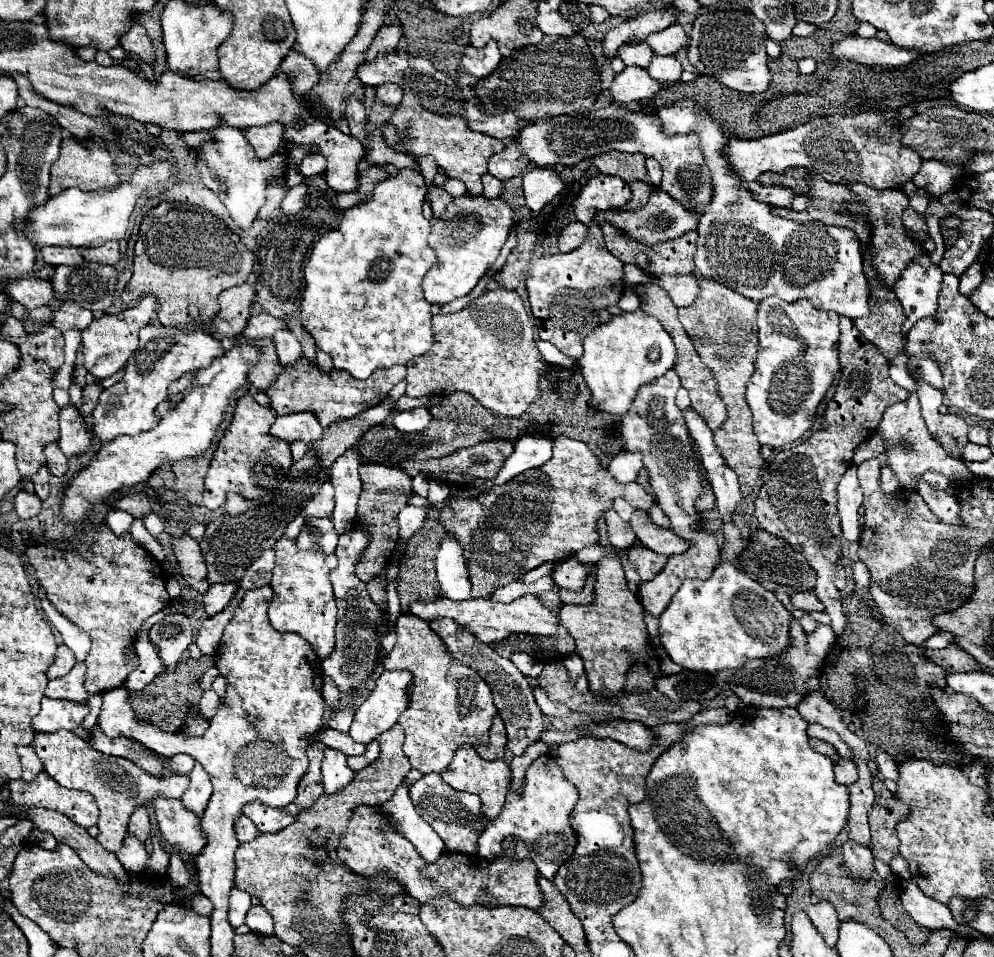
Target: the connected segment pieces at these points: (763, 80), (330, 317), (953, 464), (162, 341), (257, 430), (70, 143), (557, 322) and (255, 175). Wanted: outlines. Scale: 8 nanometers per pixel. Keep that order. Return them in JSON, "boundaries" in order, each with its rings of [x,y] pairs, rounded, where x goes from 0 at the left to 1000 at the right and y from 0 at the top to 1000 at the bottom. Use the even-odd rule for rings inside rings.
{"boundaries":[[[[710,9],[710,14],[702,16],[696,26],[696,32],[694,32],[692,62],[704,78],[718,80],[726,89],[730,89],[738,95],[744,95],[744,97],[767,97],[767,95],[771,95],[771,91],[775,87],[769,26],[753,9]]],[[[404,177],[398,185],[390,185],[388,189],[380,191],[374,200],[374,206],[360,216],[352,216],[346,220],[346,229],[344,229],[344,237],[330,241],[328,246],[322,248],[322,252],[316,256],[308,281],[306,281],[306,289],[308,289],[308,302],[306,302],[306,310],[302,317],[302,327],[300,333],[304,333],[304,340],[310,342],[310,348],[314,350],[316,358],[320,365],[324,365],[326,369],[330,369],[336,377],[338,386],[344,388],[352,388],[358,396],[368,396],[374,392],[376,386],[380,383],[394,383],[394,381],[408,381],[414,373],[423,373],[427,369],[431,369],[431,365],[437,358],[437,348],[435,348],[435,319],[427,312],[427,304],[425,304],[425,289],[429,287],[429,283],[439,277],[439,262],[431,256],[431,246],[433,246],[433,231],[425,225],[425,214],[427,214],[427,206],[429,206],[429,191],[427,185],[419,179],[412,177]]],[[[915,411],[915,415],[909,421],[901,421],[895,423],[889,429],[889,436],[883,444],[881,450],[889,463],[891,463],[891,486],[901,494],[901,498],[905,501],[905,507],[909,511],[924,511],[924,501],[926,496],[930,496],[932,492],[940,492],[940,494],[948,494],[950,498],[954,498],[958,505],[968,505],[968,503],[976,503],[982,496],[972,488],[972,484],[968,480],[960,480],[954,478],[950,473],[950,469],[944,469],[938,461],[938,457],[934,457],[934,448],[930,448],[930,438],[926,436],[926,421],[922,419],[922,411]]],[[[151,338],[141,344],[141,361],[129,375],[123,398],[103,409],[99,423],[91,434],[93,452],[101,463],[109,463],[119,455],[141,455],[143,450],[153,448],[153,444],[157,444],[155,427],[165,419],[165,415],[169,415],[169,402],[189,388],[209,383],[213,375],[225,369],[223,358],[207,348],[207,344],[209,342],[199,340],[197,346],[181,346],[161,338]]],[[[241,415],[235,438],[231,446],[227,448],[215,480],[211,484],[211,490],[205,501],[205,528],[209,532],[219,532],[227,526],[227,517],[231,513],[239,515],[245,521],[260,521],[268,517],[268,511],[276,511],[280,505],[280,498],[286,498],[294,486],[294,473],[292,465],[284,459],[276,459],[272,455],[272,444],[278,438],[276,429],[270,425],[264,425],[258,421],[256,415]],[[264,486],[272,486],[274,496],[266,492]]],[[[64,145],[60,152],[60,164],[52,172],[52,191],[50,191],[50,204],[58,204],[60,200],[68,195],[78,195],[82,200],[97,200],[103,195],[119,193],[121,191],[121,181],[119,175],[109,160],[109,156],[103,149],[97,147],[87,147],[80,149],[76,145]]],[[[594,233],[594,243],[588,256],[575,264],[547,266],[531,283],[529,302],[539,335],[545,335],[541,350],[557,358],[567,371],[581,375],[586,371],[586,356],[604,340],[604,325],[622,319],[628,298],[628,277],[610,260],[608,246],[602,235]]],[[[219,131],[215,137],[211,137],[215,143],[215,149],[205,149],[199,154],[199,179],[203,185],[203,191],[213,197],[221,210],[229,216],[229,223],[233,231],[241,239],[249,239],[256,229],[260,227],[260,218],[266,214],[266,197],[268,189],[272,185],[286,183],[286,162],[274,162],[270,166],[260,166],[254,152],[245,143],[243,135]]]]}

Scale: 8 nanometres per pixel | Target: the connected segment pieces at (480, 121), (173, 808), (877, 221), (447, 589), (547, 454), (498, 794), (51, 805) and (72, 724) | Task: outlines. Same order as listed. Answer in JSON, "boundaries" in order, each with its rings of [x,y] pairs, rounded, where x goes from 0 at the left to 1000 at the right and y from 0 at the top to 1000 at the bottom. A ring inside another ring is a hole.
{"boundaries":[[[[475,106],[469,108],[469,118],[471,118],[471,131],[475,137],[483,137],[499,145],[519,145],[523,135],[527,135],[529,131],[541,129],[541,126],[531,126],[527,122],[521,122],[517,116],[495,120],[485,116],[483,110]]],[[[157,835],[155,850],[165,877],[179,891],[197,893],[205,885],[201,856],[193,847],[185,845],[181,835]]],[[[859,191],[855,195],[857,200],[863,202],[865,212],[857,212],[853,214],[853,220],[857,223],[869,223],[879,237],[879,246],[877,246],[877,254],[879,254],[879,279],[883,281],[883,287],[889,292],[891,298],[899,298],[905,289],[905,285],[924,269],[934,266],[928,256],[924,256],[920,250],[915,250],[911,246],[911,239],[907,237],[907,223],[913,216],[913,206],[903,200],[903,197],[893,197],[893,200],[883,200],[877,197],[873,193],[865,193]]],[[[447,563],[438,584],[444,623],[451,626],[473,626],[474,609],[465,582],[463,569],[455,563]]],[[[525,455],[517,463],[517,473],[511,478],[507,488],[501,494],[499,505],[507,507],[521,494],[543,488],[555,476],[555,460],[551,457],[535,457],[535,455]]],[[[463,781],[457,787],[457,793],[453,795],[451,804],[447,804],[447,816],[459,827],[471,827],[481,831],[485,835],[485,850],[491,856],[497,856],[505,847],[509,829],[513,824],[513,801],[505,793],[487,795],[475,781]]],[[[40,806],[32,816],[22,816],[22,814],[10,814],[6,820],[12,827],[12,839],[14,841],[28,841],[28,843],[44,843],[44,845],[52,845],[58,847],[62,852],[66,852],[72,860],[80,862],[80,864],[92,864],[97,862],[100,855],[100,846],[95,833],[87,827],[70,827],[60,822],[46,806]]],[[[42,730],[40,745],[32,751],[34,764],[54,766],[58,762],[76,762],[82,758],[82,751],[89,747],[89,732],[74,735],[66,730]]]]}

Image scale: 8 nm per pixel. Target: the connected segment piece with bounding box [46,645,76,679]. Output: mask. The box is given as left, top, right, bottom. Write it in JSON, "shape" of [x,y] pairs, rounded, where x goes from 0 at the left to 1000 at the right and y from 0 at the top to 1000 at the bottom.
{"shape":[[[58,674],[56,689],[54,689],[54,693],[48,697],[48,703],[46,703],[48,710],[56,710],[56,707],[66,705],[66,703],[72,699],[74,693],[76,693],[76,689],[74,689],[72,680],[70,680],[66,674]]]}

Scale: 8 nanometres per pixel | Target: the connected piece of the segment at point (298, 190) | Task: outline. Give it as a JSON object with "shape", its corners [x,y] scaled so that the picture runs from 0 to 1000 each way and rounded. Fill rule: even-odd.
{"shape":[[[308,191],[290,197],[290,202],[288,202],[288,206],[286,206],[284,214],[282,214],[284,223],[288,223],[288,225],[302,223],[306,218],[306,204],[308,204]]]}

